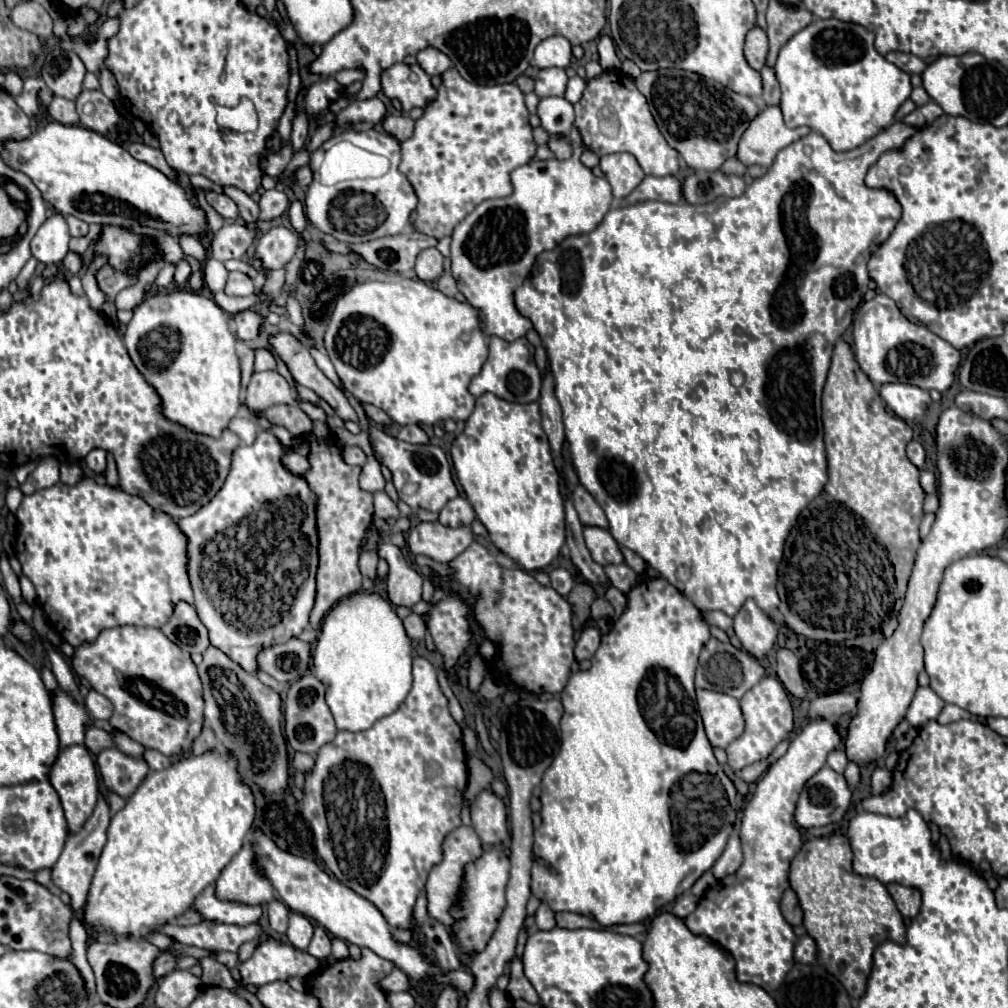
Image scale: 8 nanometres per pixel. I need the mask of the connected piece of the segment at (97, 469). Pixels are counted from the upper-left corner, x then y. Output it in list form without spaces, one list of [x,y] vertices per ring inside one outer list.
[[[94,449],[86,455],[86,465],[96,473],[104,475],[106,473],[106,453],[102,449]]]

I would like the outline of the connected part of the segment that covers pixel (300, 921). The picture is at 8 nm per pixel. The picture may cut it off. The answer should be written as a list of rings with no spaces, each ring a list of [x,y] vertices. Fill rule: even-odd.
[[[292,913],[290,915],[290,925],[288,925],[288,931],[286,931],[286,937],[288,937],[290,945],[304,951],[308,947],[310,939],[312,939],[312,935],[314,935],[314,927],[308,921],[308,917],[304,917],[302,913]]]

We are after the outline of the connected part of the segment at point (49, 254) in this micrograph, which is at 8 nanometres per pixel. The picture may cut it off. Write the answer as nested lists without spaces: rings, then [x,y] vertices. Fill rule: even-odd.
[[[52,215],[44,221],[44,225],[38,229],[38,233],[32,239],[32,255],[39,262],[60,265],[68,253],[68,225],[64,215]]]

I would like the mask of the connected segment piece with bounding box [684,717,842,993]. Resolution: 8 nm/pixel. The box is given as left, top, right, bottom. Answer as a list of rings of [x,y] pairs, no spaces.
[[[828,719],[810,721],[800,735],[790,743],[784,757],[780,757],[758,781],[752,799],[742,817],[742,867],[714,887],[700,899],[694,913],[684,923],[698,935],[708,937],[726,949],[736,961],[736,979],[752,983],[772,993],[792,967],[792,949],[796,935],[780,913],[780,895],[788,887],[788,869],[792,857],[798,853],[802,839],[794,825],[794,807],[804,783],[826,765],[826,757],[842,743],[838,725]]]

